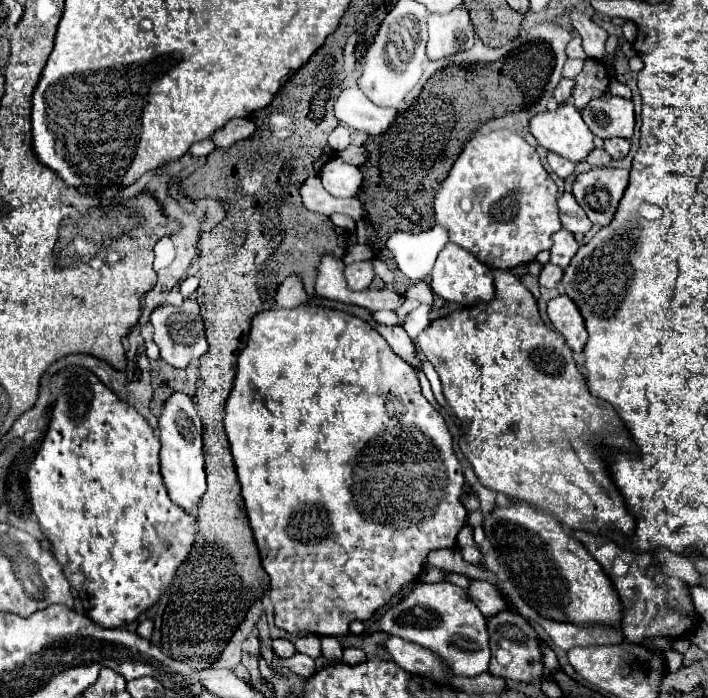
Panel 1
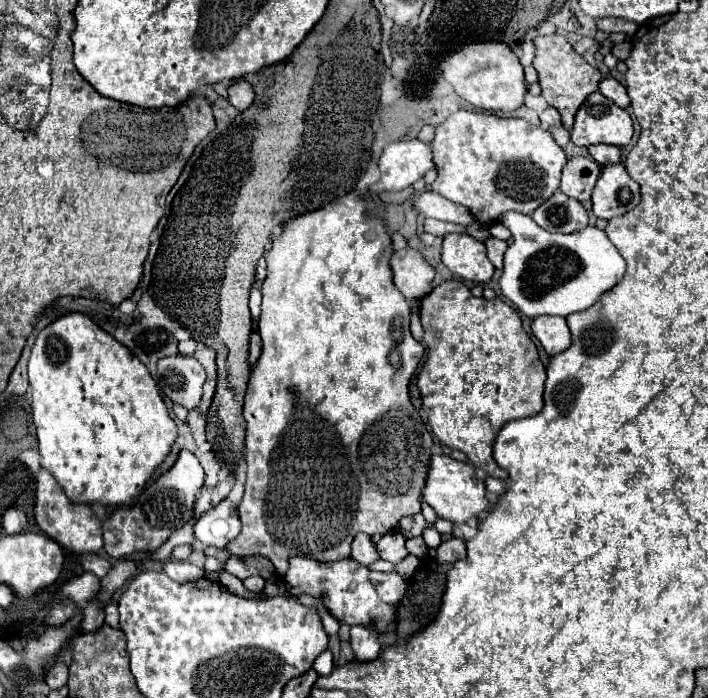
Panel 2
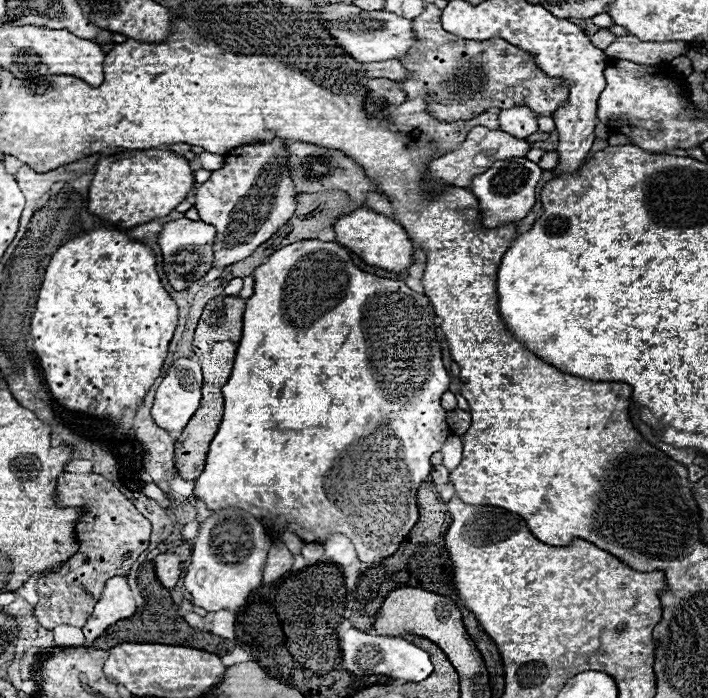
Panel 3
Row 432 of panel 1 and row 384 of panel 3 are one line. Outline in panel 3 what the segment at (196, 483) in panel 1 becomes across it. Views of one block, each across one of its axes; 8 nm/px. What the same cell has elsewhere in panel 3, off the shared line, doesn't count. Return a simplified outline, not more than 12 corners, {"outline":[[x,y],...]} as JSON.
{"outline":[[178,358],[156,390],[152,418],[182,432],[200,406],[202,370]]}

